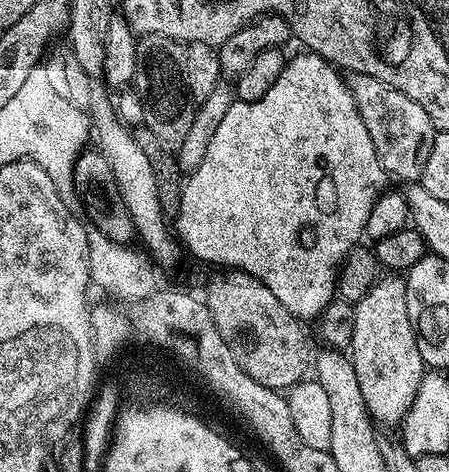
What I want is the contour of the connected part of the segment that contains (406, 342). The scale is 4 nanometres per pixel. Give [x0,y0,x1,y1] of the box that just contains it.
[348,272,427,427]

